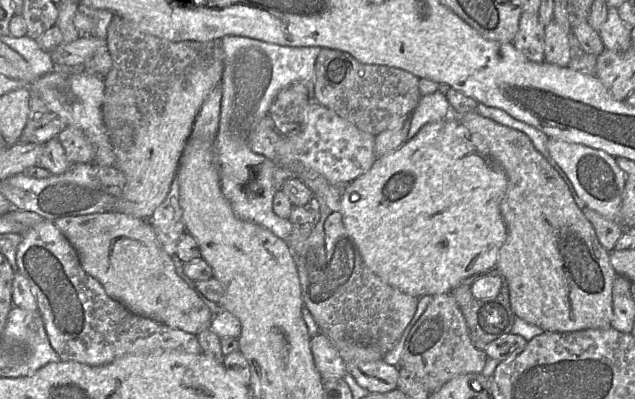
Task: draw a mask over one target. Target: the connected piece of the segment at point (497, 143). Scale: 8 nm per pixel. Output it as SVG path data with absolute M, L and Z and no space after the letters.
M476 111L451 115L469 130L477 150L495 160L507 176L507 189L500 204L507 237L499 250L496 269L507 281L513 313L544 332L570 333L610 328L613 282L618 274L610 263L610 252L598 241L594 227L576 205L565 181L526 134L498 124Z

